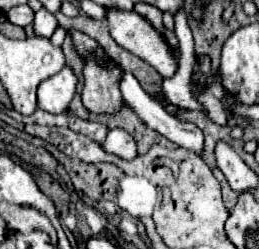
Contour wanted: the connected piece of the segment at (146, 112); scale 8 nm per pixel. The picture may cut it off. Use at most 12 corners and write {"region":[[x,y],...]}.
{"region":[[125,70],[121,94],[151,130],[203,154],[203,132],[169,114]]}

